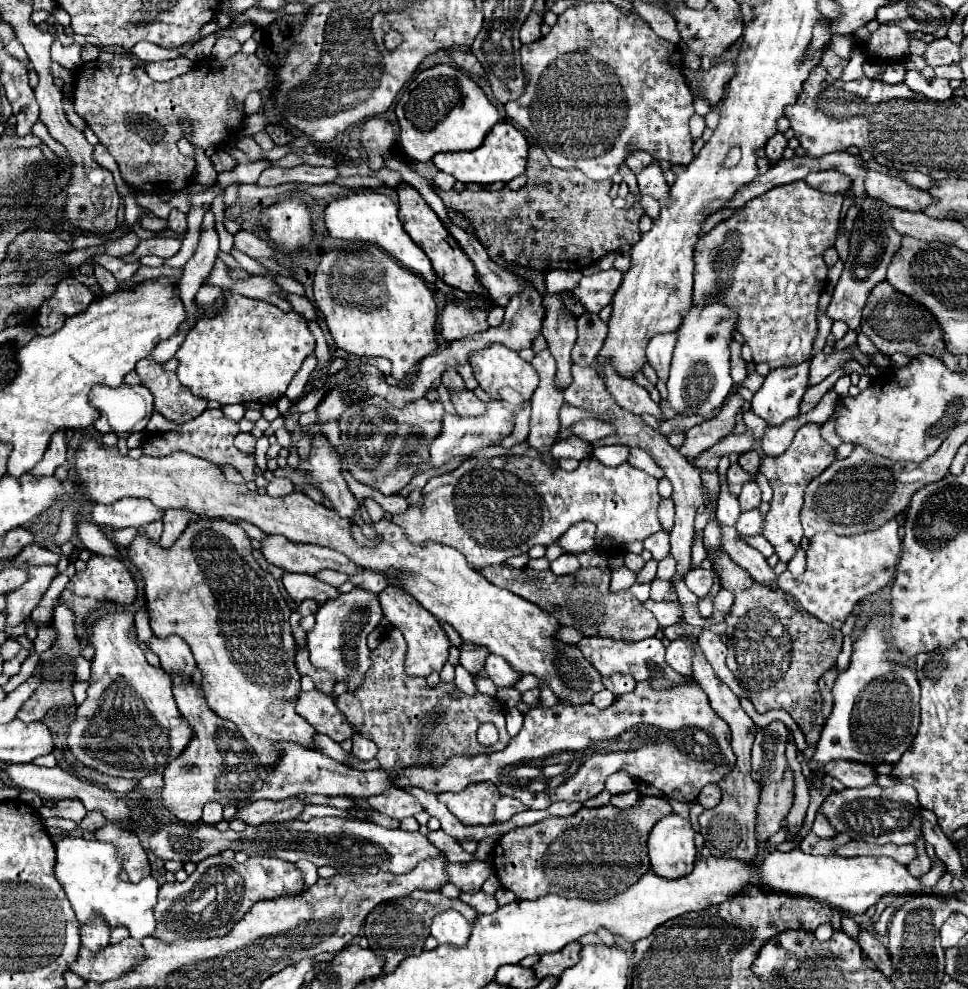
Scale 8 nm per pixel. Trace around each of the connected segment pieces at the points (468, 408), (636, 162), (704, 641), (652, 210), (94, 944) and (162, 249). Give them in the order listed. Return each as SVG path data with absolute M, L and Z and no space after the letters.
M463 391L463 393L453 393L451 401L455 405L455 411L461 417L479 417L485 415L485 403L479 401L473 391Z
M635 151L635 153L631 153L631 155L627 157L625 165L627 165L633 173L639 173L639 171L641 171L643 167L647 167L651 161L653 161L653 157L647 155L645 151Z
M703 631L703 635L701 635L697 641L699 641L699 647L701 647L701 651L705 653L707 661L713 665L717 677L719 677L725 685L729 685L729 689L731 689L739 699L745 699L747 693L741 689L741 685L737 683L735 675L731 675L731 671L729 671L727 665L725 665L727 647L725 647L725 643L721 641L721 637L715 635L715 633L711 633L711 631Z
M641 195L641 199L639 199L637 203L645 207L645 213L647 213L651 219L655 219L655 217L659 215L659 203L657 203L655 199L651 199L649 195Z
M91 919L81 927L81 947L89 951L101 951L109 943L109 933L111 929L107 923L103 923L103 919Z
M153 237L149 241L141 241L133 253L125 255L123 261L139 261L143 255L157 255L157 257L173 257L181 249L181 239L177 237Z

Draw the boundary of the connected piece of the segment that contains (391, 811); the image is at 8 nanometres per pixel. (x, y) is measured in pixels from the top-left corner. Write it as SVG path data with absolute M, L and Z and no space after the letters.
M385 791L383 795L375 795L375 797L367 799L367 803L371 809L375 809L383 815L395 817L395 819L415 817L417 813L423 811L421 803L405 791Z

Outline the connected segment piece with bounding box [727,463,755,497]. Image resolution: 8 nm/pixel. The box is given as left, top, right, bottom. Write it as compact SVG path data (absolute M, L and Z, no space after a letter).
M731 463L727 471L727 485L729 485L729 493L733 497L739 497L741 493L741 487L749 481L755 481L755 475L743 471L738 463Z

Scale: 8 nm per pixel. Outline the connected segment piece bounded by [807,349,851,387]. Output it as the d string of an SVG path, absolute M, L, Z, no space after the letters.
M849 349L833 351L831 355L823 355L823 353L819 353L817 357L813 357L813 361L811 361L811 369L809 369L809 381L807 381L807 387L819 385L825 377L829 377L833 371L837 371L847 359L851 359Z

